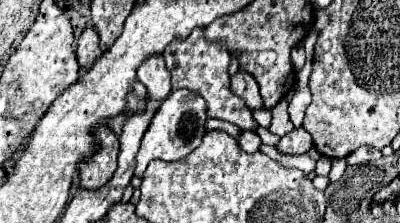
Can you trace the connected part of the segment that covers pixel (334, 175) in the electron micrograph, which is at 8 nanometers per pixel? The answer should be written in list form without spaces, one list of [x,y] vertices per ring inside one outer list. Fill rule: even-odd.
[[[332,159],[332,168],[328,175],[330,182],[335,182],[339,180],[345,172],[347,167],[346,159]]]

